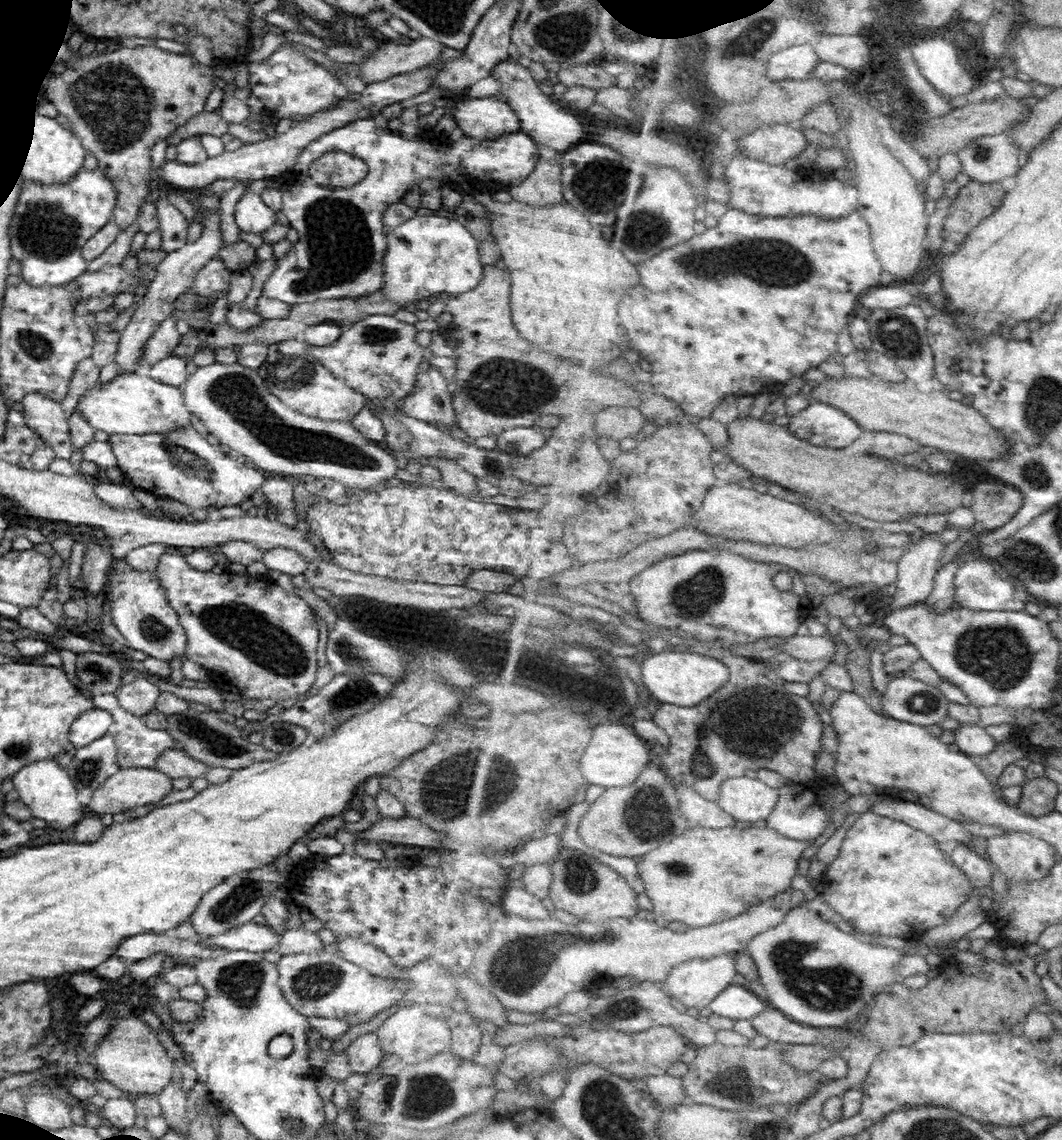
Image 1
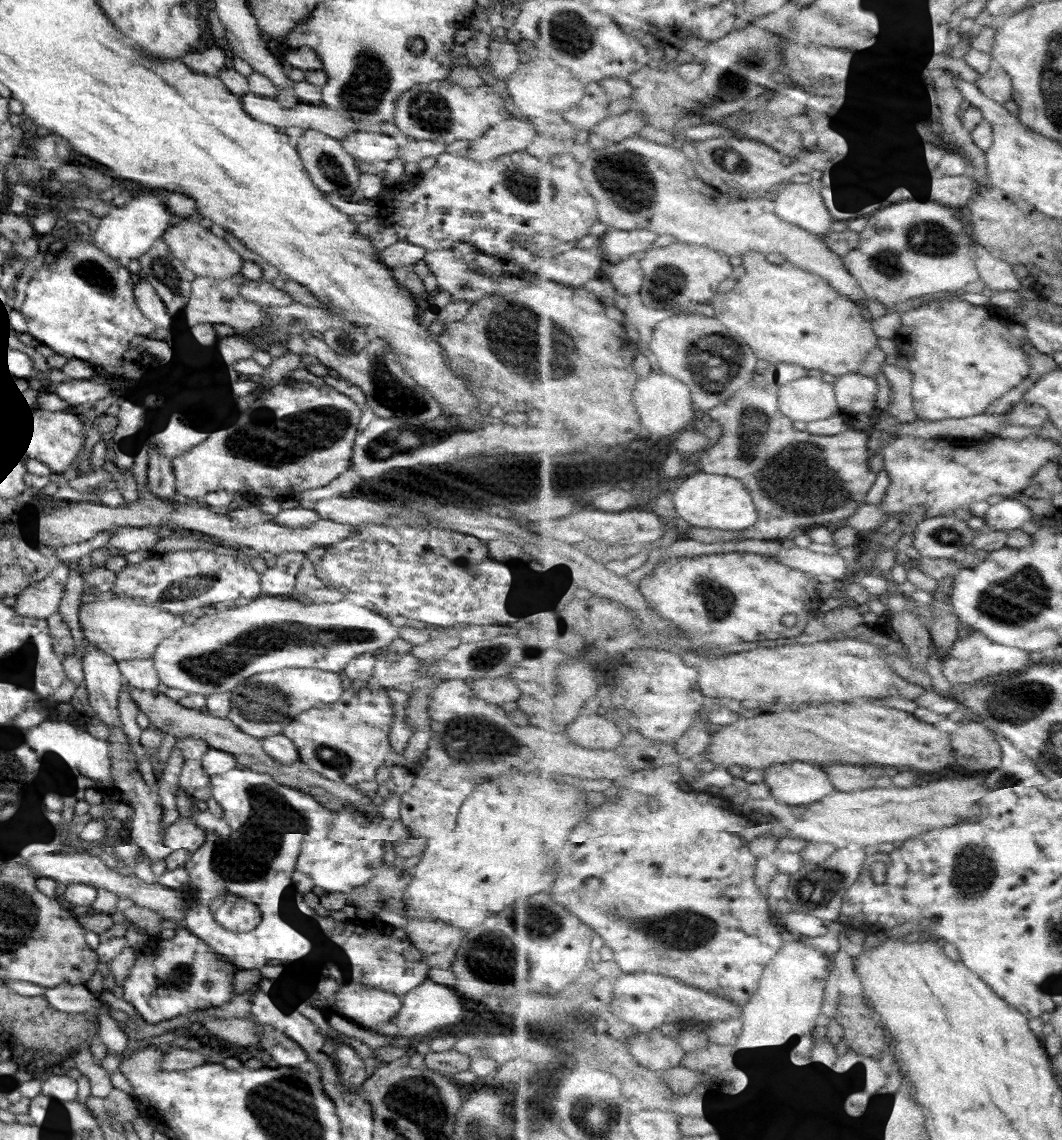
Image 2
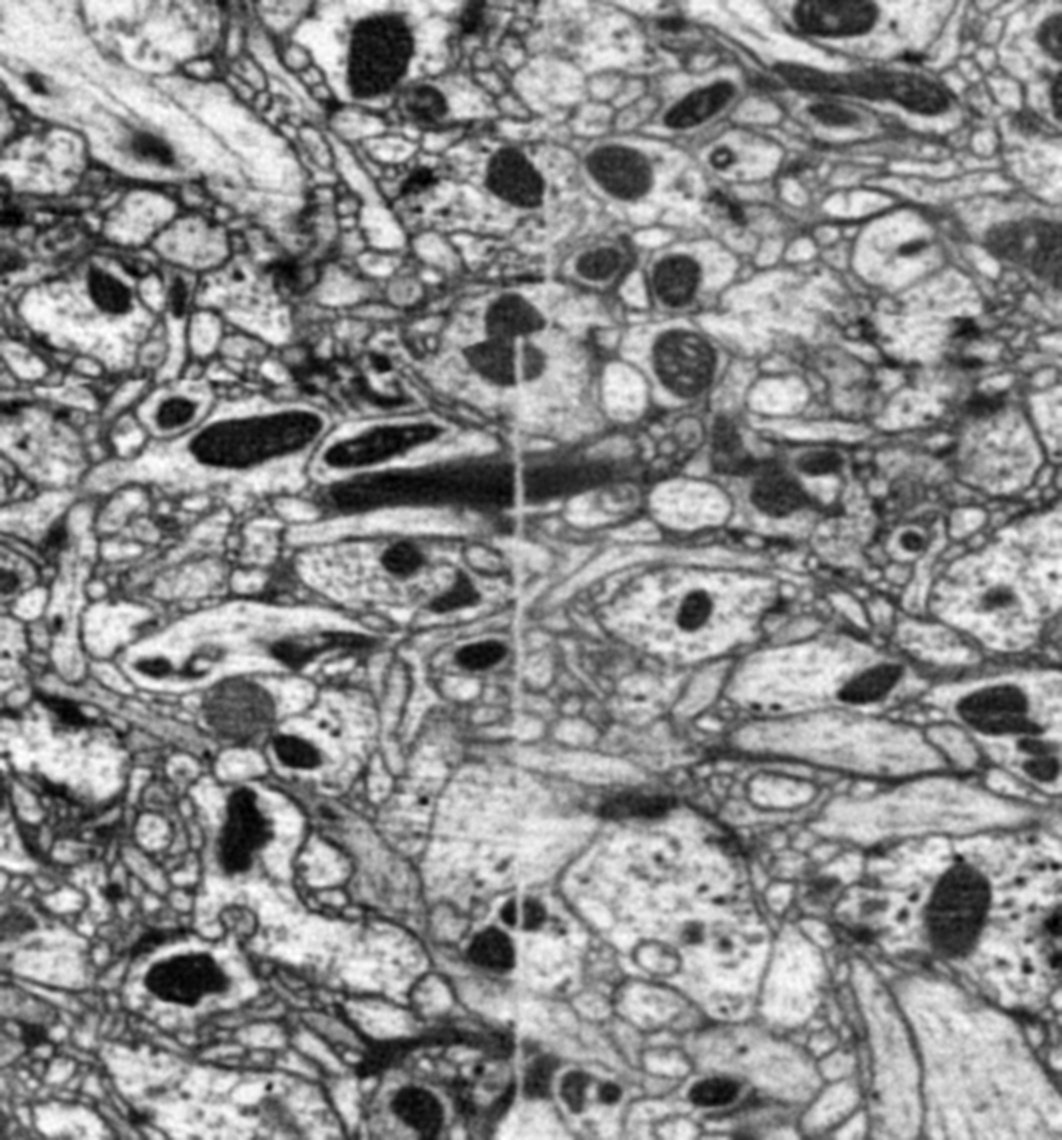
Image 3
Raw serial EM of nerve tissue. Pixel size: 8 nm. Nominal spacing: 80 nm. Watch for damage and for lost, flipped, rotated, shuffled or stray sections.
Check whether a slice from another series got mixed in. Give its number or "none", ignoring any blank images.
none

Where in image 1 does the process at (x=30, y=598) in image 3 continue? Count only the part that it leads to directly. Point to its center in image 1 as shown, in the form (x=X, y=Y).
(x=45, y=416)

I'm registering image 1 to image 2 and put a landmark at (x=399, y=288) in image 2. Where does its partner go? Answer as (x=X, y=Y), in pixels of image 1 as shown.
(x=323, y=807)

